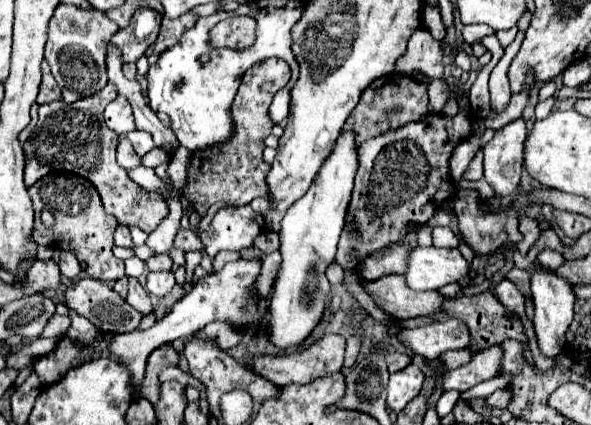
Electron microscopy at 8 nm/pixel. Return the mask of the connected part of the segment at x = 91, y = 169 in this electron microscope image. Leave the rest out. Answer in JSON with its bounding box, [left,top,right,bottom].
[22,85,169,233]

